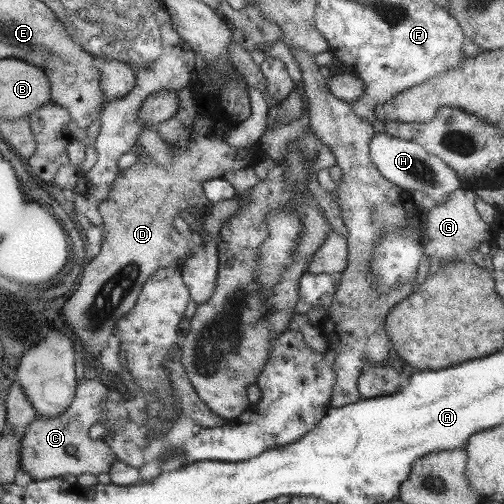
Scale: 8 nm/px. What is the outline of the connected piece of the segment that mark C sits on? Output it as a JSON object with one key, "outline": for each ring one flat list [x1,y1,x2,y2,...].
{"outline":[[100,376,93,379,82,379,75,388,75,397,69,409,55,417,33,419,19,434,22,452,19,453,18,466,33,481,48,478,59,478,65,474,105,474,116,456,105,445,101,437,91,439,87,434,89,428,98,422,101,416,100,402,107,396,109,387]]}

